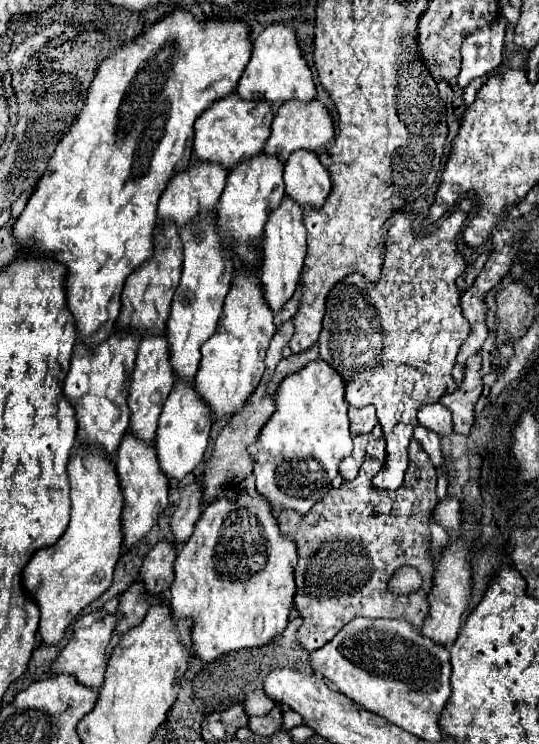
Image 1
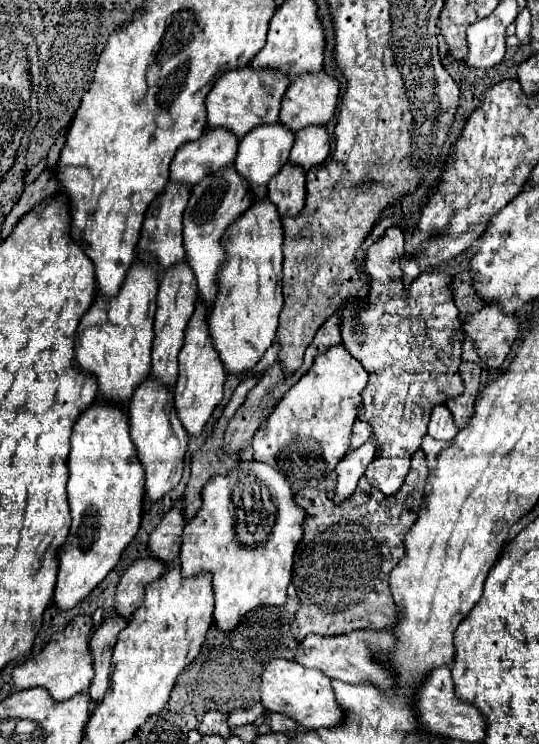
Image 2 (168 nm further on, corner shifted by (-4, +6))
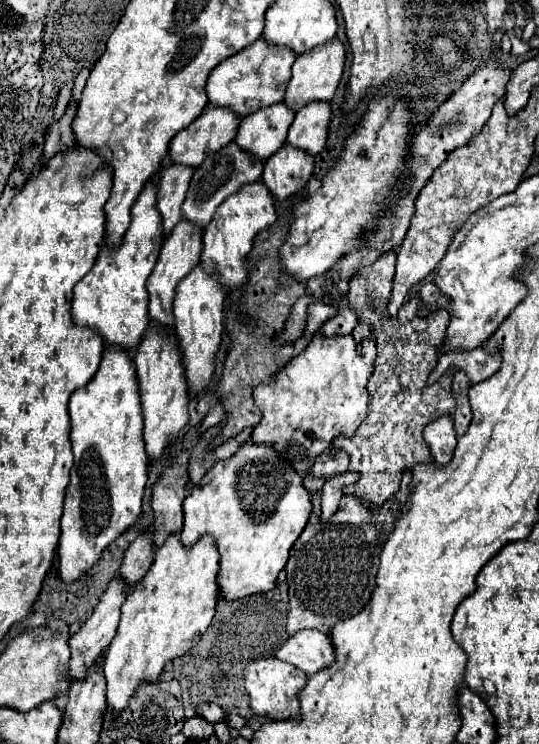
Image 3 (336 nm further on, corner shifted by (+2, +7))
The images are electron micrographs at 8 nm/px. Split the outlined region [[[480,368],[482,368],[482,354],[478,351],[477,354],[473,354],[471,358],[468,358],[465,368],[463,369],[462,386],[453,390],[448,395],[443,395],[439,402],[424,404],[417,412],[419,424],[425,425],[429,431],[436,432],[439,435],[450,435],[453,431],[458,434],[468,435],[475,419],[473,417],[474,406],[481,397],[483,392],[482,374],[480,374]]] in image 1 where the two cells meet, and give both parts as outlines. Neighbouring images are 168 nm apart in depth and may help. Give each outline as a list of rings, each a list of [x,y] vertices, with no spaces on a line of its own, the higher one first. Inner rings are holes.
[[[478,351],[466,362],[463,369],[464,381],[462,386],[448,395],[443,395],[439,400],[439,403],[448,408],[452,415],[455,433],[468,435],[475,423],[474,406],[483,392],[480,368],[482,368],[482,354]]]
[[[439,402],[424,404],[417,412],[419,424],[439,435],[450,435],[453,432],[453,420],[450,411]]]

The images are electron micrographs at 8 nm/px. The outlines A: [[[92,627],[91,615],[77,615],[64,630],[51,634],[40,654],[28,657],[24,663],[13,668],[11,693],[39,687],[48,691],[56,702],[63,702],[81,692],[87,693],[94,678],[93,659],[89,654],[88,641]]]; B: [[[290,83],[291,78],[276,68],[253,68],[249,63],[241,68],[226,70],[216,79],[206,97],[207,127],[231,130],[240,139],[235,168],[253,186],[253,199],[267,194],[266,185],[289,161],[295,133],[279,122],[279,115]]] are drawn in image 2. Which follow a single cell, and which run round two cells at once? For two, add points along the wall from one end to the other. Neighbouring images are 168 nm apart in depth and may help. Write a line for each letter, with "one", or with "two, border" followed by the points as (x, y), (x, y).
A: one
B: two, border (278, 121), (256, 125), (240, 139)

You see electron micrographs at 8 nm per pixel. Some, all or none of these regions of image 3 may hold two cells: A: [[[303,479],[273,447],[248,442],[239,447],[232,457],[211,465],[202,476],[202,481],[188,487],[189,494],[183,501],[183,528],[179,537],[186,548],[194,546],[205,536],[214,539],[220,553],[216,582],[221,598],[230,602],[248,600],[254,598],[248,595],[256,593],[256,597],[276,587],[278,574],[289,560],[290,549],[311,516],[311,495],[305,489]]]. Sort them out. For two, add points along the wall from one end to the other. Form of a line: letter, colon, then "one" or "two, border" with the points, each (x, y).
A: one

